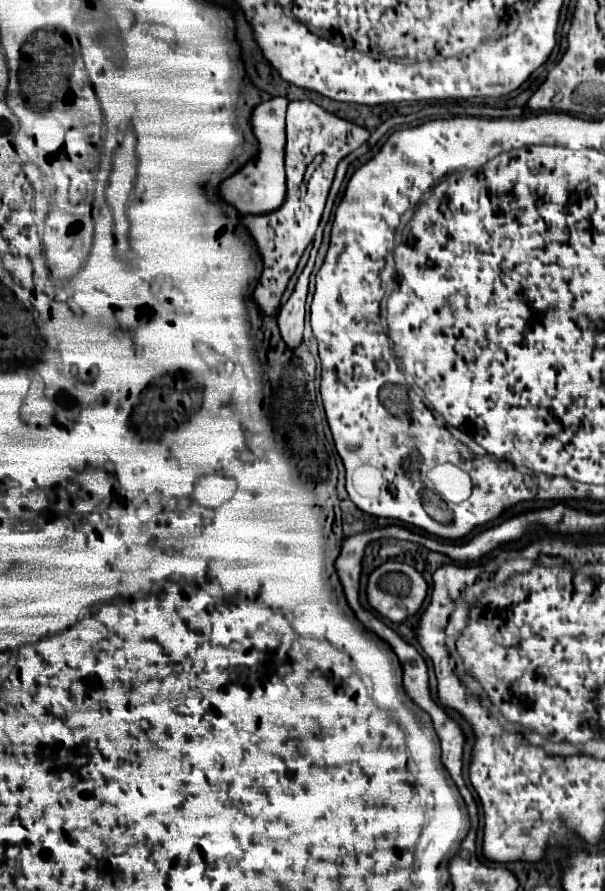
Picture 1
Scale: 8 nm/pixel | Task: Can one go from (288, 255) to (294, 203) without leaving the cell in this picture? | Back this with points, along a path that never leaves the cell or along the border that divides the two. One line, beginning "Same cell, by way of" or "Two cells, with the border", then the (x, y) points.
Same cell, by way of (289, 211)

